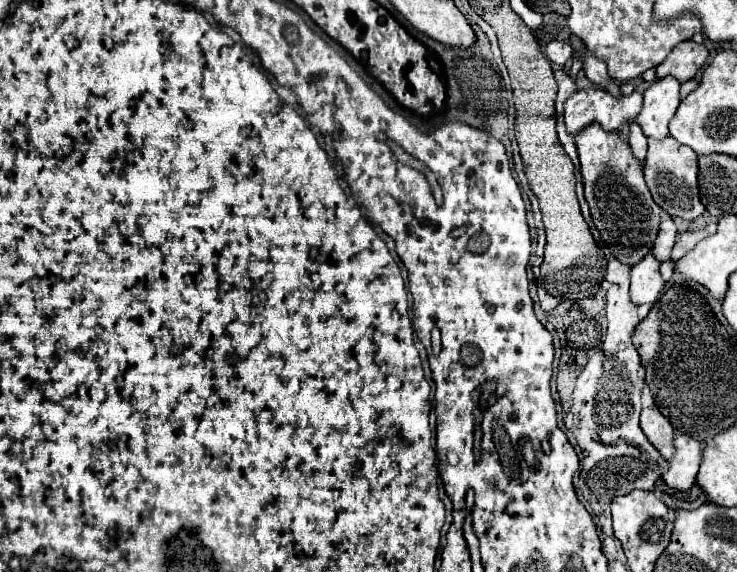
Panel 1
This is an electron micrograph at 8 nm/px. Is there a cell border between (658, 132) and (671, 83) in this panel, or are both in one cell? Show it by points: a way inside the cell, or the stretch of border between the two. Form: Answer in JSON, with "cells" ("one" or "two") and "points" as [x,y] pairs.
{"cells":"one","points":[[666,99]]}

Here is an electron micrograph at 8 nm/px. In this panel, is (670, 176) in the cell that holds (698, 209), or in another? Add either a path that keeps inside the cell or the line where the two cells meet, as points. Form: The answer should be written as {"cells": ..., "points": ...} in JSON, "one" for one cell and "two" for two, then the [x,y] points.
{"cells":"one","points":[[698,207]]}

